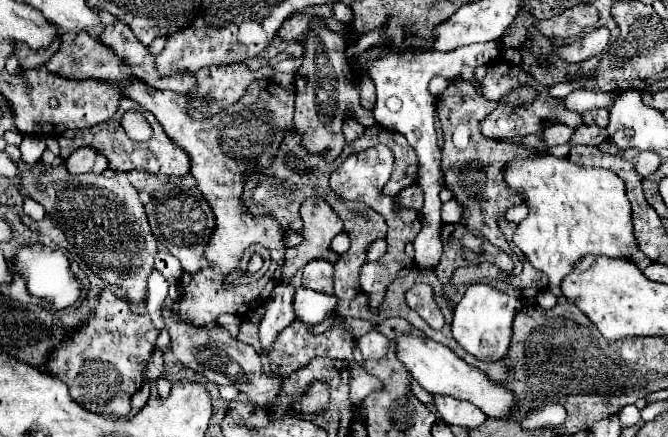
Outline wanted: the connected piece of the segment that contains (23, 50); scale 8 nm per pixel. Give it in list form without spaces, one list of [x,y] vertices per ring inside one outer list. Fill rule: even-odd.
[[[17,42],[15,46],[19,48],[19,52],[17,52],[17,54],[19,54],[17,60],[19,60],[19,64],[25,66],[25,68],[27,68],[27,66],[29,66],[29,68],[33,68],[33,66],[41,66],[43,62],[47,62],[47,60],[59,50],[59,42],[55,42],[55,44],[49,46],[47,50],[37,50],[37,52],[31,50],[27,44],[19,44],[19,42]]]

